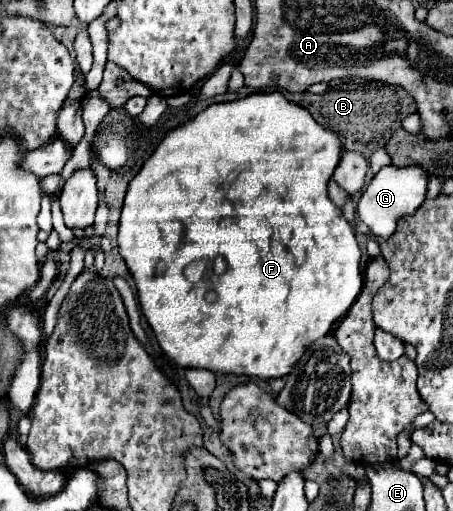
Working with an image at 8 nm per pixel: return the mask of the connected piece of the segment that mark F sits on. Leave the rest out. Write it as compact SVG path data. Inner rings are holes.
M258 92L242 100L210 104L204 112L168 132L166 138L154 150L154 154L144 162L140 172L132 178L124 198L118 246L122 258L128 264L128 270L134 276L142 314L152 326L164 356L172 360L178 368L206 368L212 372L246 374L264 380L282 378L302 358L306 348L314 340L330 334L332 324L346 314L346 310L350 308L350 304L354 302L354 298L362 288L362 272L360 272L360 246L356 242L355 230L344 218L344 214L340 214L340 208L328 198L326 192L328 180L340 158L340 150L342 146L340 140L334 136L334 132L322 128L306 108L286 100L282 92L270 92L270 94ZM256 208L258 210L264 208L266 214L264 216L262 212L256 214L258 212ZM196 260L206 260L206 270L202 280L192 284L184 278L184 268Z

